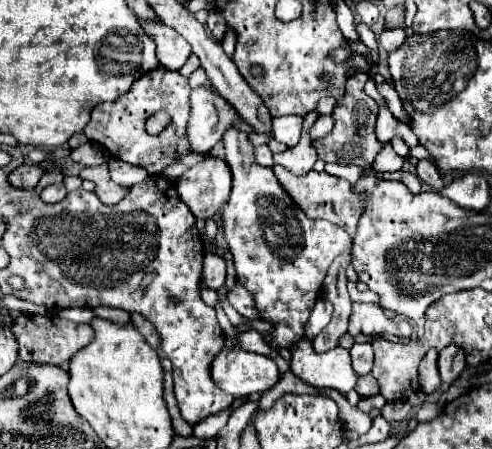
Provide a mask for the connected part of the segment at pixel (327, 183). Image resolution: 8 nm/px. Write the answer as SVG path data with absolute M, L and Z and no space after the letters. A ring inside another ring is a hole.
M275 165L273 167L279 183L283 185L283 189L291 195L291 199L295 201L295 205L299 209L303 209L309 217L321 217L321 219L331 219L333 223L341 225L351 237L355 237L355 227L357 227L357 221L359 217L363 215L365 211L365 195L357 195L353 193L353 185L349 185L349 181L343 181L343 179L337 179L329 173L307 173L305 177L297 177L293 175L291 171L283 169L281 165Z

